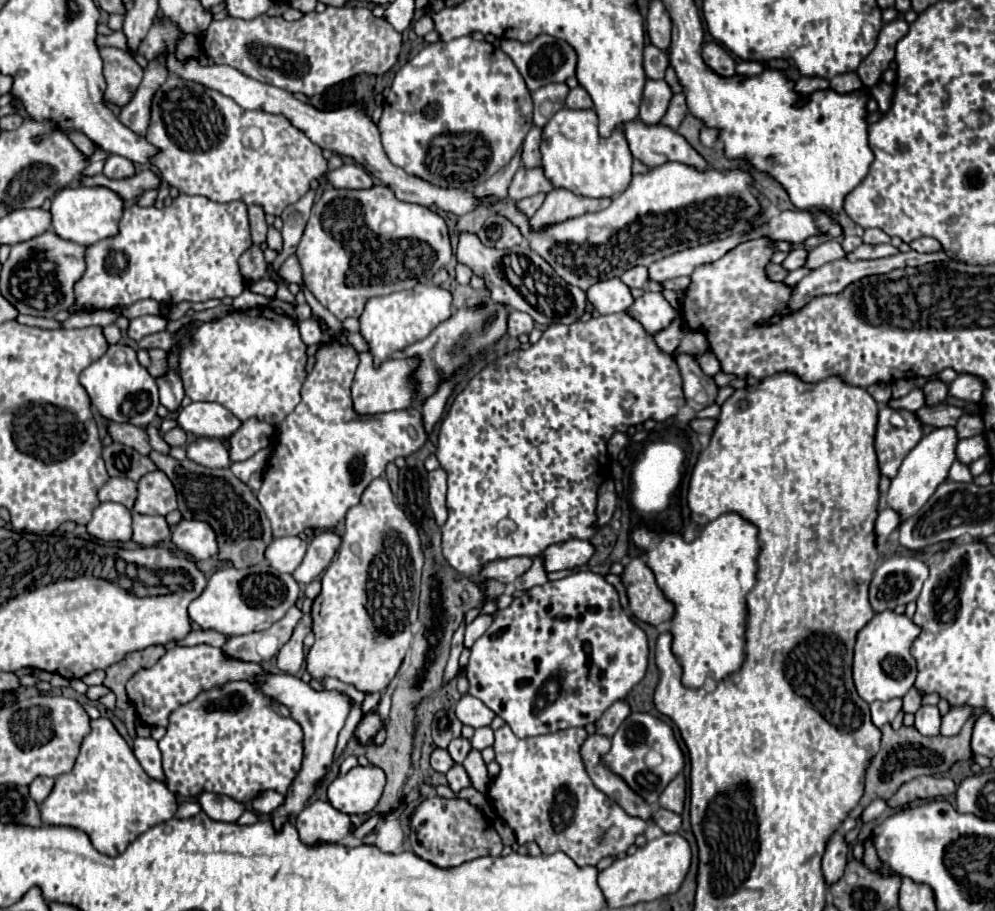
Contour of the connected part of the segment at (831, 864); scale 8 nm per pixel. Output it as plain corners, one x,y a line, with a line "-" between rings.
836,830
830,840
828,840
828,846
826,846
826,852
824,852
824,858
822,858
822,872
824,872
824,878
828,884
836,882
842,878
844,874
844,866
848,862
848,844
844,840
844,834
840,830

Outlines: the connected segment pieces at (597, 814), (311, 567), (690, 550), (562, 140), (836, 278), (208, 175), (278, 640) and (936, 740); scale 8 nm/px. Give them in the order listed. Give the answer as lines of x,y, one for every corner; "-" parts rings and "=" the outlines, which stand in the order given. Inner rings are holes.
504,724
494,736
492,748
500,764
500,774
492,780
488,794
498,816
512,828
520,846
536,842
544,854
564,852
582,868
596,866
606,856
626,852
636,836
646,832
646,820
626,814
614,802
606,802
606,794
586,774
580,756
582,742
588,738
584,728
568,728
520,740
=
332,530
314,534
314,538
308,544
308,552
306,552
302,564
292,574
294,580
300,584
310,584
314,578
318,578
326,570
326,566
334,558
334,554
338,552
340,544
342,544
342,536
=
722,514
714,522
706,524
694,542
686,544
680,534
652,532
646,526
638,526
632,540
638,548
646,550
648,566
652,568
658,586
664,596
674,602
676,614
672,618
672,652
682,664
682,680
688,688
700,688
708,678
722,680
736,672
744,662
744,622
746,622
746,594
756,582
756,556
758,556
758,530
738,514
=
562,108
542,128
542,168
556,188
572,190
578,196
602,198
616,196
630,184
632,154
622,130
614,130
608,138
598,134
598,116
594,110
=
910,250
910,252
898,252
896,256
888,256
888,258
878,258
878,260
856,260
856,262
850,262
850,260
834,260
834,262
828,262
826,266
820,266
816,270
812,270
808,276
804,276
794,288
792,288
792,294
790,294
790,300
788,300
788,310
790,312
798,312
802,310
812,298
818,298
818,296
824,296
824,294
838,294
842,292
848,284
852,282
858,282
866,276
876,276
876,274
888,274
890,270
896,270
896,268
908,268
908,266
922,266
922,264
928,264
928,262
942,262
942,260
950,260
946,256
944,250
940,252
934,252
934,254
918,254
916,250
=
174,74
166,78
152,98
152,120
146,140
158,150
150,158
150,164
158,168
168,186
186,194
206,196
212,202
240,200
246,206
260,206
272,216
280,216
286,206
298,202
310,190
310,182
322,178
328,170
328,160
324,158
322,148
310,142
310,138
292,126
286,116
266,114
262,110
242,110
232,98
-
250,130
258,130
258,148
246,140
=
292,606
286,612
286,616
278,620
274,626
270,626
268,630
242,634
242,636
230,636
226,644
222,646
222,652
226,654
226,658
238,658
240,662
256,662
256,664
268,662
288,642
300,616
302,612
296,606
=
970,716
968,722
962,726
962,730
956,736
942,736
942,734
940,736
922,736
922,734
918,734
918,730
914,726
904,726
904,724
900,730
894,730
890,724
882,726
880,728
882,746
866,770
866,790
852,816
858,816
866,808
866,804
870,804
876,798
888,800
890,796
894,796
898,792
898,788
902,784
910,782
912,778
944,774
954,762
970,760
972,758
970,734
972,734
974,722
976,722
976,716
-
920,752
928,752
928,754
920,754

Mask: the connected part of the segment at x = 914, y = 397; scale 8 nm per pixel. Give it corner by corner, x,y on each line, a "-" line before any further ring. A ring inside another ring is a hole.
914,388
908,396
900,398
900,400
890,400
888,402
892,408
904,408
904,410
920,410
926,406
926,398
924,398
924,390
922,388

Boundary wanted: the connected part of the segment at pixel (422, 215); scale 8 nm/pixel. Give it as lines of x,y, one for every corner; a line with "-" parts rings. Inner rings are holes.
376,184
366,190
324,190
312,206
312,216
296,248
296,256
308,290
338,320
344,320
348,316
360,316
366,302
374,296
386,296
396,290
414,288
420,282
430,282
432,276
448,264
452,246
446,222
436,212
420,204
402,202
388,186

